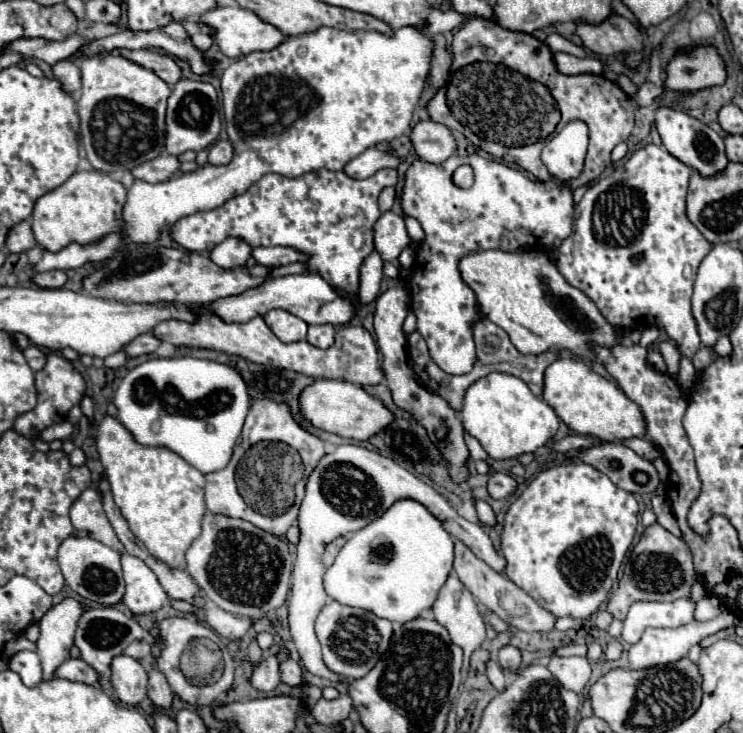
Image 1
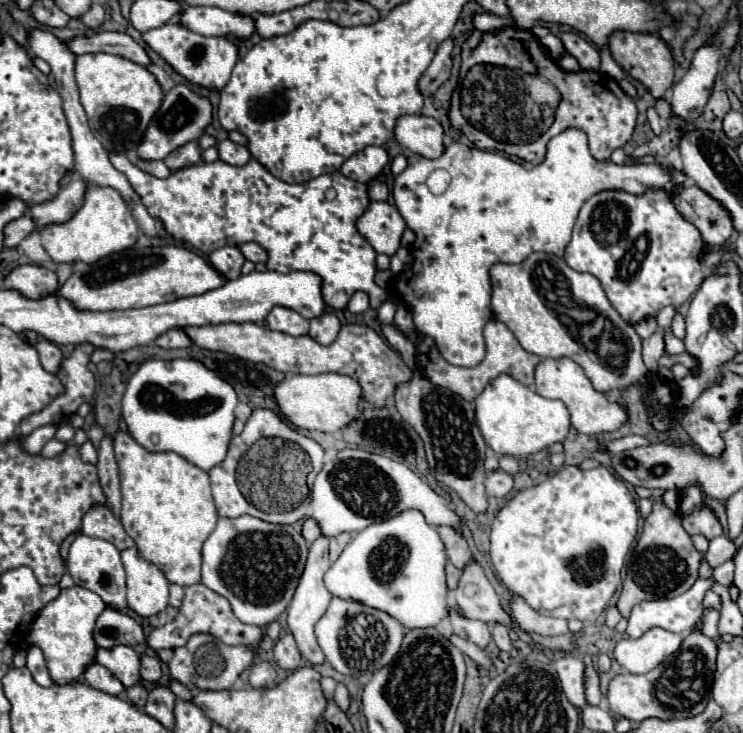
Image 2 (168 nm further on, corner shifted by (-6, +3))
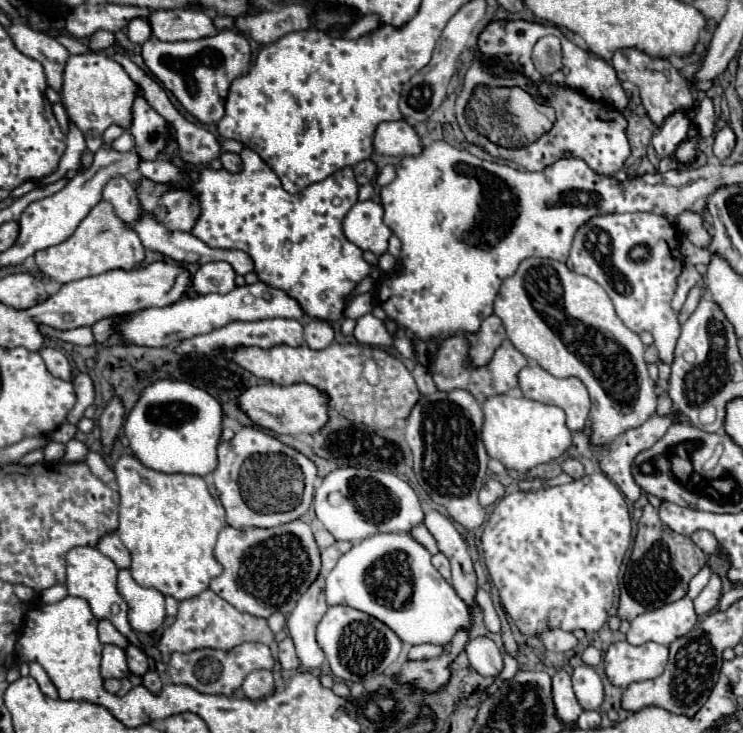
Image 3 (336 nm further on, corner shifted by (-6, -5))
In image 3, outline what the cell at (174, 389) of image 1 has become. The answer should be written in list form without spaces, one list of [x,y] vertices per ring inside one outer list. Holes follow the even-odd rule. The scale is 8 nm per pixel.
[[[177,380],[149,384],[125,420],[129,448],[145,464],[165,474],[205,476],[217,466],[217,444],[221,436],[221,404],[201,388]]]

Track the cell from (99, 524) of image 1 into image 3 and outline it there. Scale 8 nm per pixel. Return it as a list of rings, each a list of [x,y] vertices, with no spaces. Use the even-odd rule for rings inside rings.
[[[107,534],[107,536],[103,536],[103,538],[99,540],[97,548],[99,548],[105,556],[109,556],[119,570],[121,570],[121,568],[129,568],[129,564],[131,564],[131,554],[129,554],[129,550],[123,546],[123,542],[119,540],[117,534]]]

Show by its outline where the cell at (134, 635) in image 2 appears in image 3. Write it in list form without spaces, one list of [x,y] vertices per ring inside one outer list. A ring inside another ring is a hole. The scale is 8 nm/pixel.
[[[101,620],[99,626],[97,626],[97,630],[99,630],[101,644],[115,644],[119,648],[125,648],[127,646],[127,638],[109,620]]]

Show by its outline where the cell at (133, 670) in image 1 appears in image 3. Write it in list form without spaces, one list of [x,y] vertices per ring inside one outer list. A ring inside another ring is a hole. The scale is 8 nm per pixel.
[[[103,646],[103,658],[101,658],[101,676],[107,678],[125,678],[129,676],[125,652],[117,646]]]

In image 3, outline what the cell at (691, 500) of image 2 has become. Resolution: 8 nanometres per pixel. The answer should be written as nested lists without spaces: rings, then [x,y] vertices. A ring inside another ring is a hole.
[[[707,530],[695,532],[695,534],[691,536],[691,540],[693,540],[707,556],[711,556],[711,554],[717,550],[717,540],[715,540],[715,536],[713,536],[711,532],[707,532]]]

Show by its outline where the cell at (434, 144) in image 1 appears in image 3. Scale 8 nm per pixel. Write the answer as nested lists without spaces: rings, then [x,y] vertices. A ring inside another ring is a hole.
[[[397,120],[377,126],[373,148],[383,156],[411,156],[421,152],[421,140],[413,126],[405,120]]]

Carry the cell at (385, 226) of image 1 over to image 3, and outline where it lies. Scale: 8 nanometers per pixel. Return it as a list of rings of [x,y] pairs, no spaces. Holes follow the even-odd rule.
[[[373,200],[357,202],[343,220],[343,232],[349,242],[361,250],[369,250],[375,256],[387,252],[387,240],[391,230],[383,224],[383,208]]]

